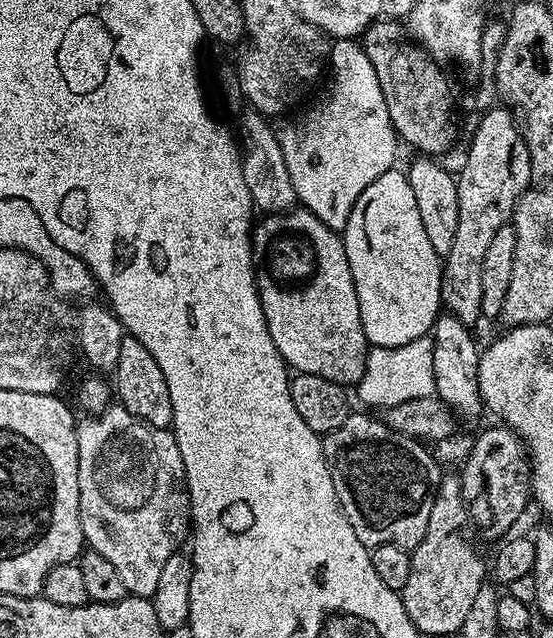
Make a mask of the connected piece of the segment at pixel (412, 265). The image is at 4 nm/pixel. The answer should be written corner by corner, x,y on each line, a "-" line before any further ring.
391,169
375,177
375,181
371,181
371,185
363,189
359,201
355,201
351,209
351,217
343,232
347,265
351,265
351,277
355,281
355,293
359,297
359,317
363,321
363,333
368,343
374,347
398,347
407,345
407,341
426,338
443,311
443,259
431,247
408,174
404,170
397,170

